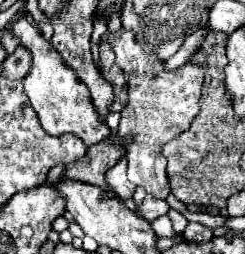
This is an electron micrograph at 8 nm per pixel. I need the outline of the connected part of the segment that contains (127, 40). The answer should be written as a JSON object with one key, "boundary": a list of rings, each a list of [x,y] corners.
{"boundary":[[[120,29],[116,33],[104,33],[102,41],[112,43],[116,65],[126,73],[128,79],[128,105],[120,111],[122,121],[118,127],[118,137],[122,141],[126,137],[132,139],[124,143],[128,159],[128,179],[134,185],[144,187],[146,193],[152,193],[158,199],[166,199],[170,187],[166,181],[166,159],[160,151],[164,143],[186,131],[194,115],[200,111],[198,99],[204,73],[196,63],[186,63],[174,71],[164,71],[160,59],[146,55],[142,47],[138,47],[132,31]]]}

